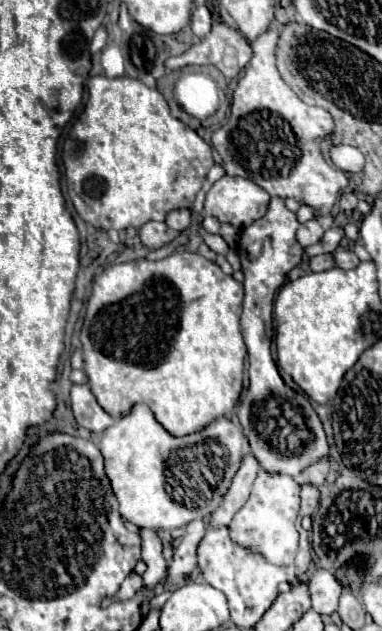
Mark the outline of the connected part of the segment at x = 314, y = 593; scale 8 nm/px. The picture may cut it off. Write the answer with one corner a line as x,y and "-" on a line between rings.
313,568
309,574
309,594
313,602
313,610
317,614
331,614
337,610
337,602
341,596
343,586
337,582
337,578
323,570

